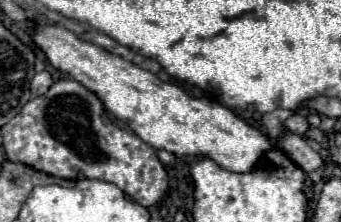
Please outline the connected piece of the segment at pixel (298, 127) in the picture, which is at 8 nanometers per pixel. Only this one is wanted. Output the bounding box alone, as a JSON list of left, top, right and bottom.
[284,113,308,135]

